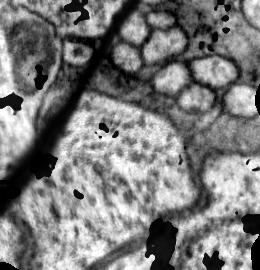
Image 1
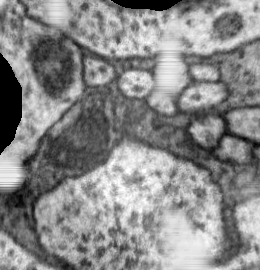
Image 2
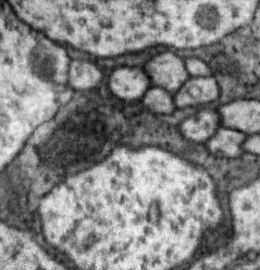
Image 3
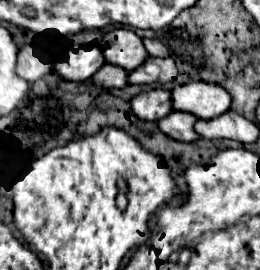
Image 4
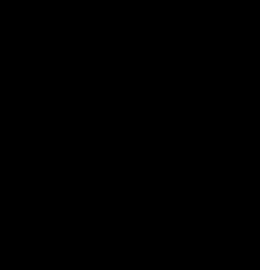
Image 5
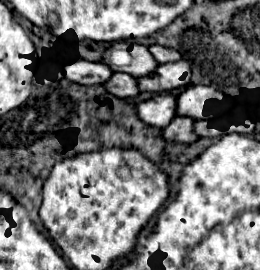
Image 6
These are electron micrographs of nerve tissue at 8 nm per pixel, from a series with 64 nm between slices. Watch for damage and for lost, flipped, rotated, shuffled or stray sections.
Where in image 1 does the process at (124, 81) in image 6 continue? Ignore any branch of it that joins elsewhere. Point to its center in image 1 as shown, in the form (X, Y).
(129, 60)

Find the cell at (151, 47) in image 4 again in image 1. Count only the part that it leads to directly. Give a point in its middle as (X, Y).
(156, 19)

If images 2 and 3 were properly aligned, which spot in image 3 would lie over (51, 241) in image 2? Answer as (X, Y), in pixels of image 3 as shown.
(52, 235)

